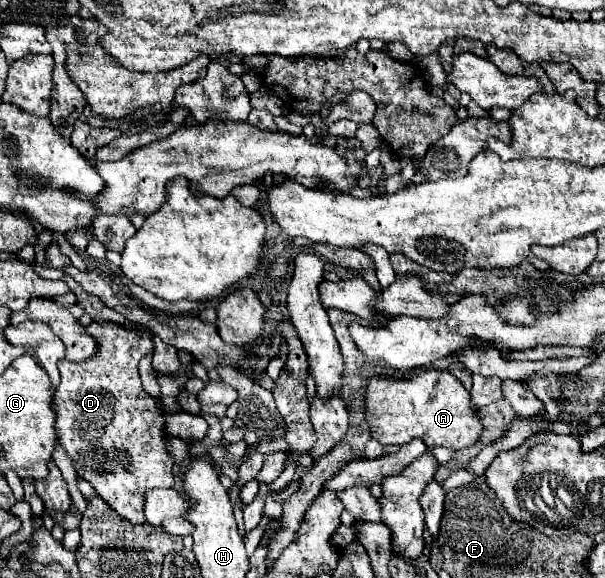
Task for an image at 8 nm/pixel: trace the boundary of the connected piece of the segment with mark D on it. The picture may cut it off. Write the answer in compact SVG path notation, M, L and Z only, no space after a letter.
M93 322L87 326L87 332L97 338L99 350L97 354L87 362L71 362L61 360L59 372L61 372L61 384L55 390L53 408L57 414L55 430L57 436L67 450L67 454L73 458L73 466L81 478L85 478L97 494L125 520L131 524L145 524L143 514L143 494L149 488L171 488L173 486L173 460L165 452L167 436L165 436L165 420L163 412L157 406L155 398L151 398L141 384L141 376L137 370L137 364L143 356L153 354L153 342L147 334L129 330L125 326L119 326L117 322Z

